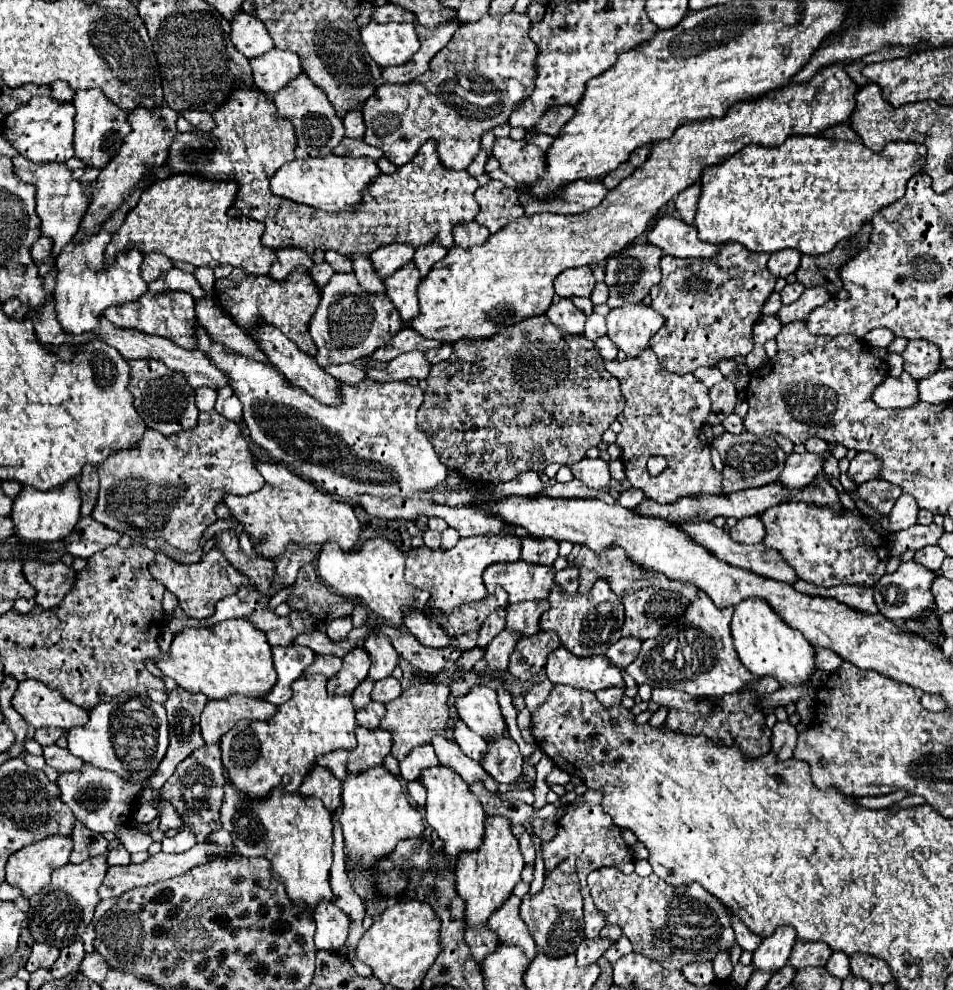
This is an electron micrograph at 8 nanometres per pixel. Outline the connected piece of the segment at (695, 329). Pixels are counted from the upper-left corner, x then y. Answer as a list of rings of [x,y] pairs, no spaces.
[[[738,242],[724,244],[716,258],[674,258],[662,256],[662,280],[650,290],[652,308],[664,316],[664,326],[650,340],[650,348],[656,352],[660,364],[674,374],[688,374],[700,366],[716,366],[720,360],[738,358],[752,352],[750,342],[752,324],[760,318],[762,306],[774,292],[776,278],[766,268],[768,254],[746,250]]]

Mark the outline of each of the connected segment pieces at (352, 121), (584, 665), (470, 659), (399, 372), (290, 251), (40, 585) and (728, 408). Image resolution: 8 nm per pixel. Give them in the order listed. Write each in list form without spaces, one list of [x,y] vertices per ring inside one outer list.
[[[352,110],[348,116],[344,116],[344,126],[346,126],[348,138],[364,138],[366,126],[364,126],[362,110]]]
[[[562,646],[548,656],[546,676],[552,684],[568,684],[572,688],[590,692],[598,692],[610,686],[624,686],[622,672],[616,666],[610,666],[604,656],[574,658],[574,654]]]
[[[472,648],[472,650],[466,650],[466,652],[462,652],[462,656],[458,658],[458,670],[462,668],[464,672],[468,672],[468,670],[472,670],[472,666],[482,658],[482,654],[484,654],[484,650],[480,650],[480,648]]]
[[[410,352],[402,354],[386,364],[386,368],[368,368],[366,376],[370,376],[376,382],[388,382],[388,380],[406,380],[406,378],[418,378],[424,380],[428,376],[430,364],[426,362],[422,352]]]
[[[282,248],[276,252],[276,256],[278,256],[278,260],[270,268],[270,276],[278,282],[284,282],[288,278],[288,274],[296,268],[312,270],[314,266],[324,262],[322,250],[316,250],[312,256],[308,256],[304,250],[298,250],[298,248]]]
[[[24,562],[24,576],[36,588],[36,604],[46,610],[60,606],[76,582],[76,572],[62,562]]]
[[[724,380],[716,386],[710,388],[710,400],[712,400],[712,410],[708,416],[708,424],[720,424],[728,414],[734,412],[736,406],[736,388],[730,380]]]

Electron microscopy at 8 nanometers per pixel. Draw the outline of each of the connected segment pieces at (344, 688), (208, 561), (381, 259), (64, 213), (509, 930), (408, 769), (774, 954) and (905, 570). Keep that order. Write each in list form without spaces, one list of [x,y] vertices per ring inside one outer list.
[[[360,646],[360,648],[352,648],[346,656],[344,656],[344,664],[342,664],[342,668],[340,668],[340,672],[328,679],[329,681],[334,681],[336,683],[336,693],[335,694],[352,694],[354,690],[356,690],[356,686],[366,678],[366,674],[368,674],[368,668],[370,668],[370,656],[366,654],[366,650]]]
[[[214,548],[210,550],[200,562],[196,564],[178,564],[170,560],[164,554],[158,554],[156,562],[150,566],[150,574],[162,582],[180,602],[180,608],[186,612],[186,616],[202,620],[214,614],[214,606],[218,600],[226,598],[228,594],[234,594],[241,585],[247,584],[249,580],[230,564],[228,560]]]
[[[390,244],[384,246],[384,250],[376,250],[374,254],[370,254],[372,266],[382,280],[392,276],[402,266],[410,264],[412,258],[414,258],[414,248],[406,244]]]
[[[16,156],[12,162],[14,162],[14,172],[18,174],[18,178],[22,182],[30,182],[36,186],[36,214],[42,220],[40,230],[44,236],[52,238],[52,242],[54,242],[52,256],[58,258],[62,248],[78,232],[78,224],[80,224],[80,220],[88,208],[88,200],[82,194],[82,186],[76,178],[72,178],[72,172],[66,168],[66,164],[54,162],[50,166],[38,166],[38,164],[22,158],[22,156]]]
[[[510,896],[486,922],[486,926],[498,936],[500,944],[506,946],[518,946],[522,948],[524,956],[528,960],[536,958],[536,946],[534,940],[530,938],[526,924],[522,922],[522,918],[518,916],[518,906],[520,906],[520,898]]]
[[[432,744],[414,748],[402,762],[400,762],[400,772],[404,780],[418,780],[418,776],[422,774],[422,770],[430,768],[430,766],[440,766]]]
[[[784,926],[784,930],[776,930],[770,938],[764,938],[758,950],[754,952],[752,956],[754,968],[762,972],[778,972],[782,966],[786,966],[794,942],[796,942],[794,928]]]
[[[912,560],[906,564],[900,564],[896,572],[884,574],[874,586],[874,598],[876,598],[876,604],[880,608],[880,614],[886,616],[888,620],[920,618],[934,604],[934,598],[930,592],[930,582],[934,582],[934,578],[936,578],[936,574],[932,570],[926,570],[924,566],[918,566]]]

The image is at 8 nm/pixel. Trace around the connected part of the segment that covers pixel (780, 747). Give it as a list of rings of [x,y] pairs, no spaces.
[[[776,722],[776,726],[772,728],[772,752],[778,756],[778,760],[788,760],[794,752],[796,746],[796,728],[790,726],[788,722]]]

